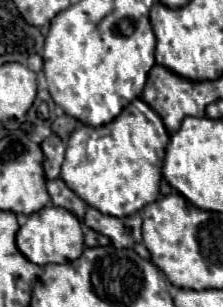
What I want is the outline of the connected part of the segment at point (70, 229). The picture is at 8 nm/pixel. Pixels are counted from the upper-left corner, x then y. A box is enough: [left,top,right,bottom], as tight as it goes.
[17,206,83,264]

